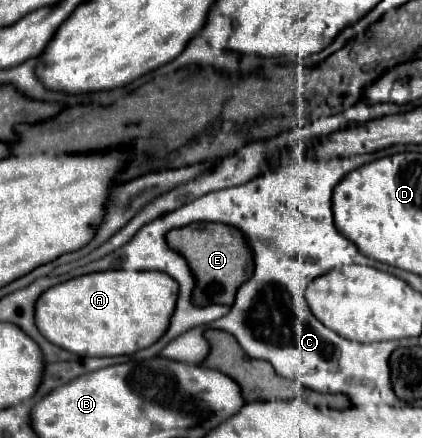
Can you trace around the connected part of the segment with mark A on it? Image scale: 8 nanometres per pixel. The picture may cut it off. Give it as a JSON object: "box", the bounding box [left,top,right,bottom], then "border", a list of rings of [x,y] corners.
{"box":[35,270,177,356],"border":[[[105,270],[45,290],[35,304],[35,322],[49,342],[77,356],[133,356],[165,334],[175,304],[177,282],[165,272]]]}

